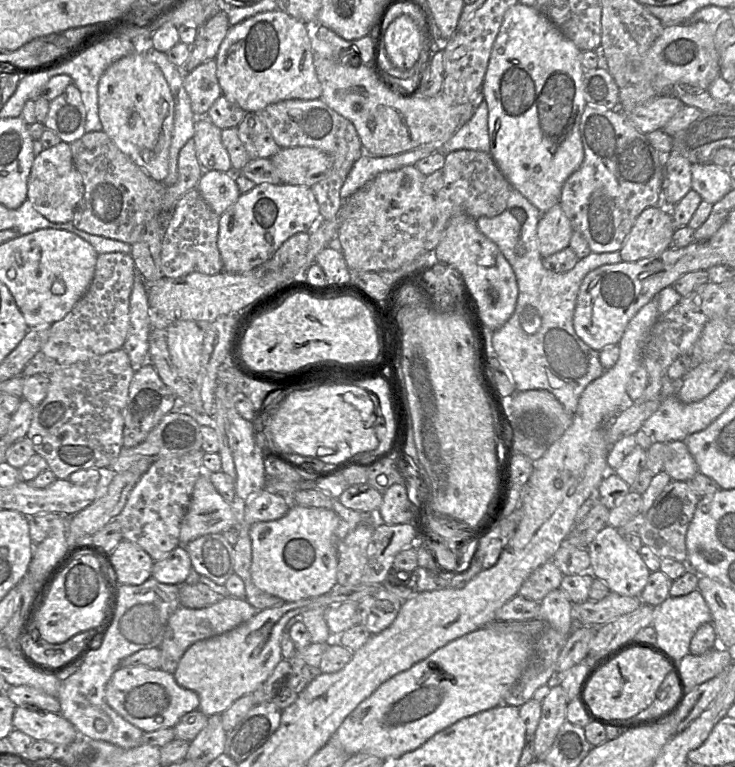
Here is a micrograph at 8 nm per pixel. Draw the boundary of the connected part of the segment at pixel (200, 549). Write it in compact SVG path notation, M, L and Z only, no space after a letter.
M221 533L203 535L184 546L193 569L218 585L234 574L234 548Z

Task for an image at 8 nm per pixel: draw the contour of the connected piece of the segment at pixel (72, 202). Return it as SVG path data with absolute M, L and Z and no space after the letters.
M61 141L35 156L27 181L27 200L40 215L53 223L70 223L83 195L82 177L74 166L69 144Z

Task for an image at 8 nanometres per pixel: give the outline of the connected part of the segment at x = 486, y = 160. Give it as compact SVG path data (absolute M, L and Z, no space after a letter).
M457 150L445 155L442 168L443 186L434 196L433 226L425 237L426 251L435 250L448 222L455 215L466 215L474 220L500 215L507 205L512 185L501 173L490 153L474 150Z

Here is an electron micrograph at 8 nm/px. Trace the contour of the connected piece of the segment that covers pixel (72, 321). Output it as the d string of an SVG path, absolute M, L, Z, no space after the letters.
M120 252L99 254L94 278L87 292L63 319L49 326L48 340L26 364L20 376L49 374L62 367L122 349L130 330L130 296L135 275L136 266L131 254Z

